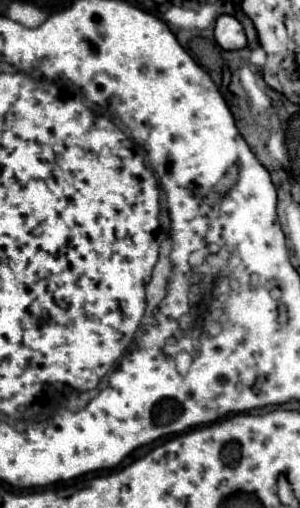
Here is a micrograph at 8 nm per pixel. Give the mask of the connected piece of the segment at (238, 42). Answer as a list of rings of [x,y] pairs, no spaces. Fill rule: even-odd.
[[[219,16],[215,24],[215,40],[223,50],[241,50],[247,46],[243,26],[233,16]]]

